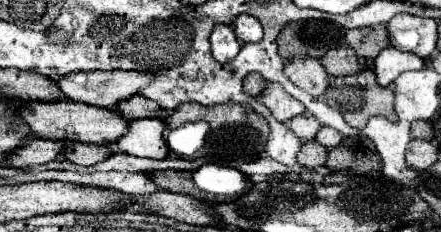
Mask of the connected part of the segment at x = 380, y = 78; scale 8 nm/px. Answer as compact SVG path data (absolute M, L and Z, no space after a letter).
M392 46L384 48L376 58L374 58L374 74L376 82L380 86L388 86L394 82L394 78L402 72L408 70L420 70L424 68L424 60L410 54L410 52L400 52Z

